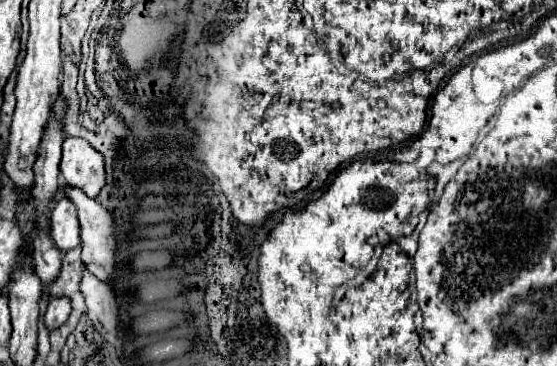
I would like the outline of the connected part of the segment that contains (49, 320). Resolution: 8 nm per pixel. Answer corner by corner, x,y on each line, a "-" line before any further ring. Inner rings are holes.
60,296
60,298
52,298
48,308
46,308
46,316
44,316
44,322
46,322
46,328
48,330
54,330
54,328
60,328
68,316
70,316
70,300
66,296

